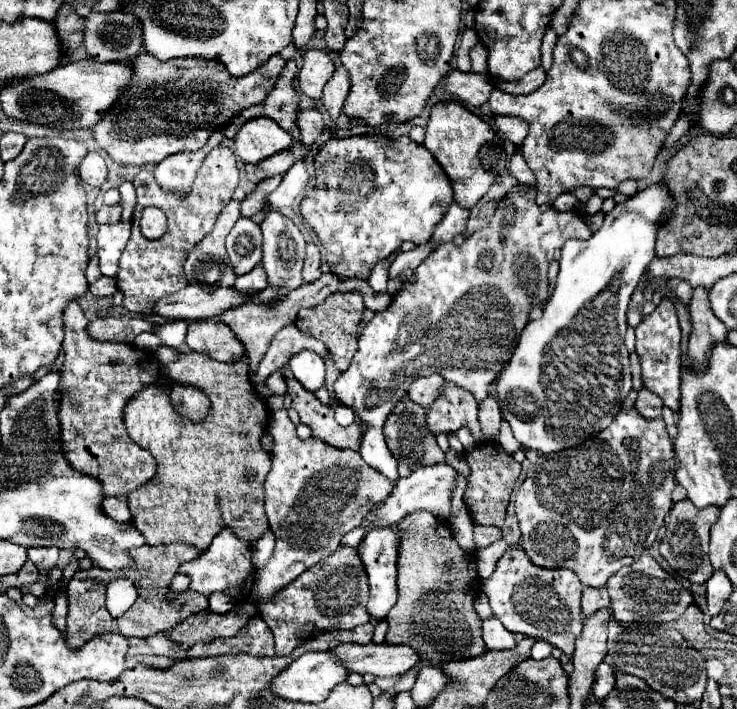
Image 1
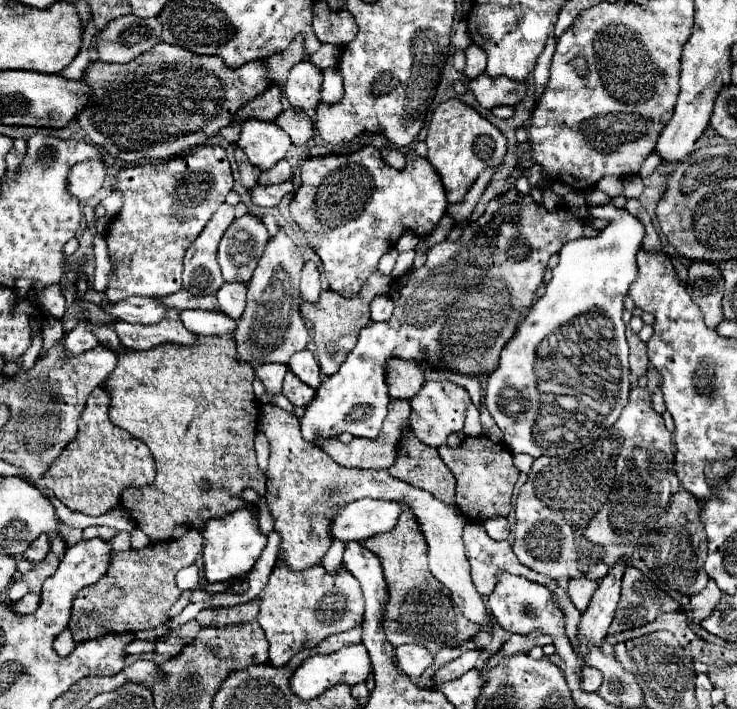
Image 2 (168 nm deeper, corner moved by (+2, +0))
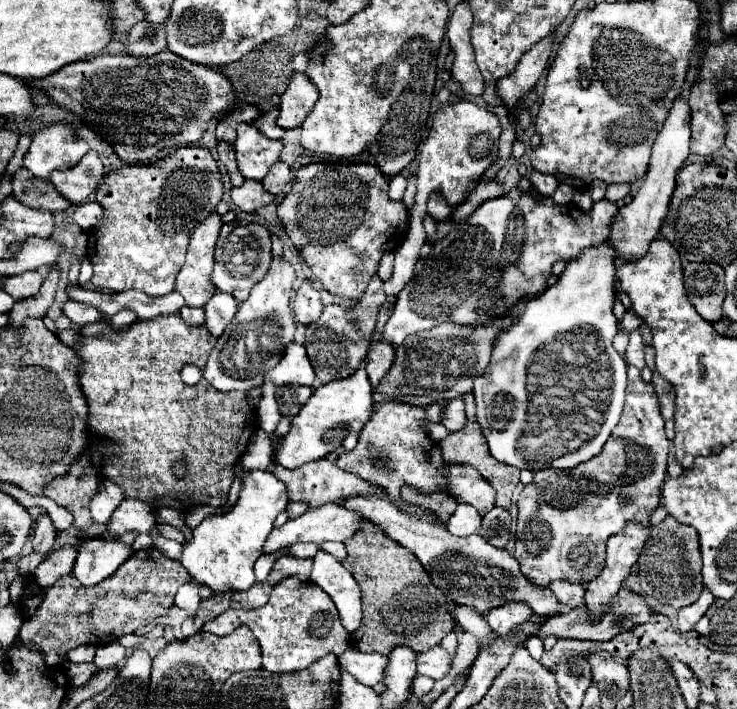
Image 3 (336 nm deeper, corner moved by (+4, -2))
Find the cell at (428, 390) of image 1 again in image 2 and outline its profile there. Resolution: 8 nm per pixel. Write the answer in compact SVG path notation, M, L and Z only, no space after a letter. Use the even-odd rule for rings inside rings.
M394 361L390 365L390 397L410 401L424 387L422 365L410 365L404 361Z

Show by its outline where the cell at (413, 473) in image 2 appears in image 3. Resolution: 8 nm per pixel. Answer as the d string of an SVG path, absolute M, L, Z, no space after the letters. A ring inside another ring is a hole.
M404 489L402 491L402 497L404 501L408 501L410 505L416 505L416 507L422 507L426 511L432 511L440 523L448 523L448 519L452 517L454 509L456 509L456 501L450 497L450 495L444 495L444 493L436 493L436 495L416 495L416 491L408 491Z

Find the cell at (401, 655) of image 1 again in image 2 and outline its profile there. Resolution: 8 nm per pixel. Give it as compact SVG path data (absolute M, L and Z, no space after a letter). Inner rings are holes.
M400 645L394 649L394 665L404 671L410 679L418 679L426 667L430 667L434 657L422 649L422 645Z

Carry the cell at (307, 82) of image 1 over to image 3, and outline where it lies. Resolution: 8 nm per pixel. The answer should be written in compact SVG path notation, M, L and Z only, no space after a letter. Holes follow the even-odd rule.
M294 73L286 91L280 97L280 115L276 125L282 129L296 129L316 103L316 87L308 83L304 73Z

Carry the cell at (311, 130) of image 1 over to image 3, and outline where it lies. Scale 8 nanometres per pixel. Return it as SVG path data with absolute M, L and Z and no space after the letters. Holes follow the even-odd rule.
M272 107L272 111L262 113L256 121L252 121L252 125L264 133L268 139L282 139L282 135L286 133L282 127L276 127L276 117L278 117L278 109Z

